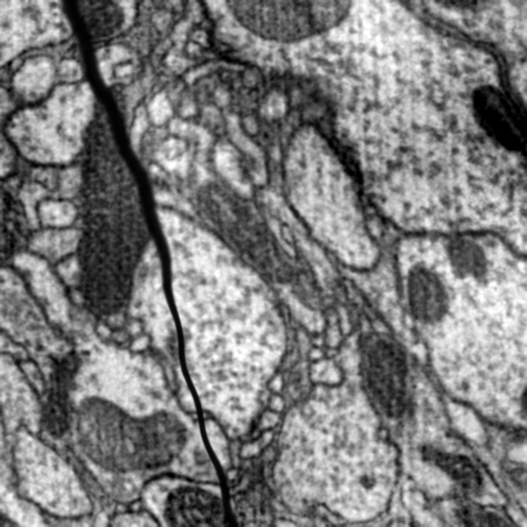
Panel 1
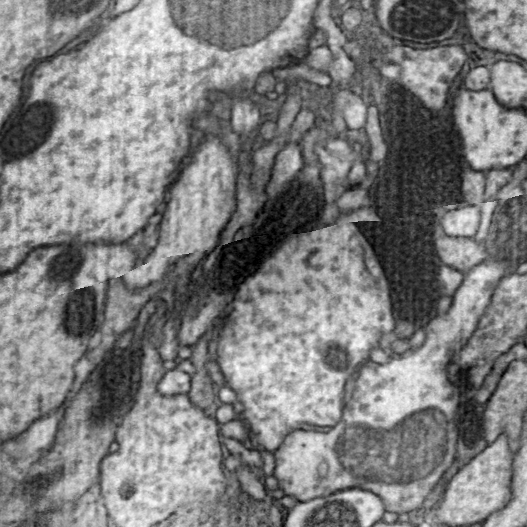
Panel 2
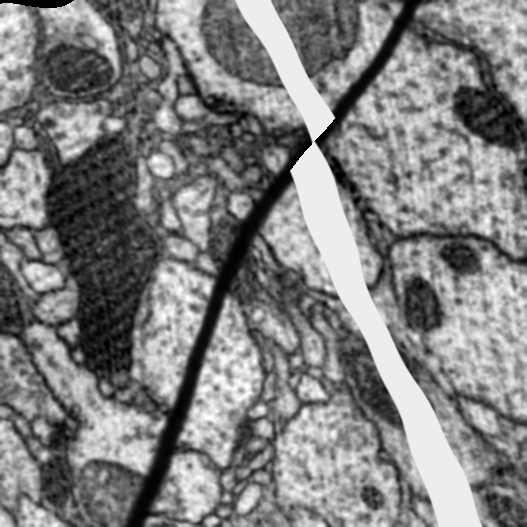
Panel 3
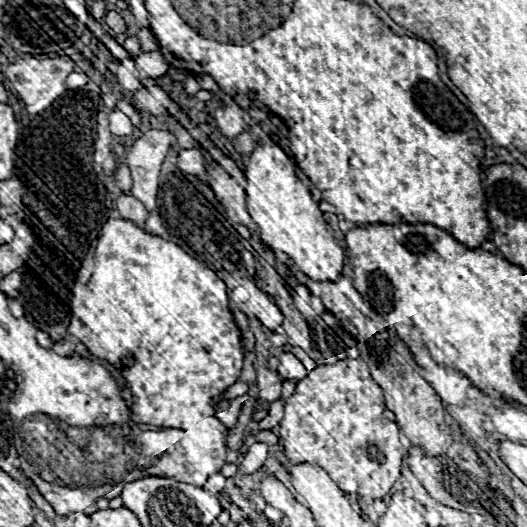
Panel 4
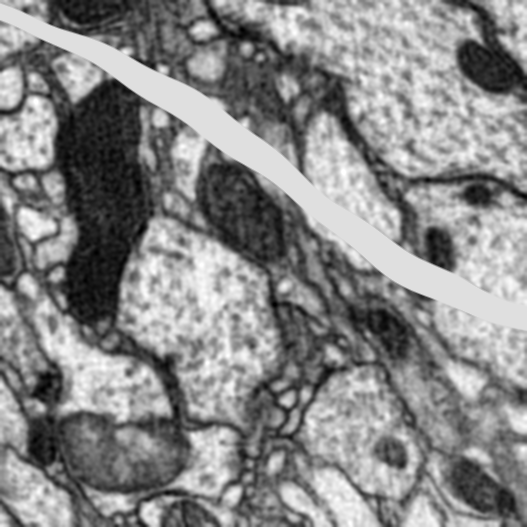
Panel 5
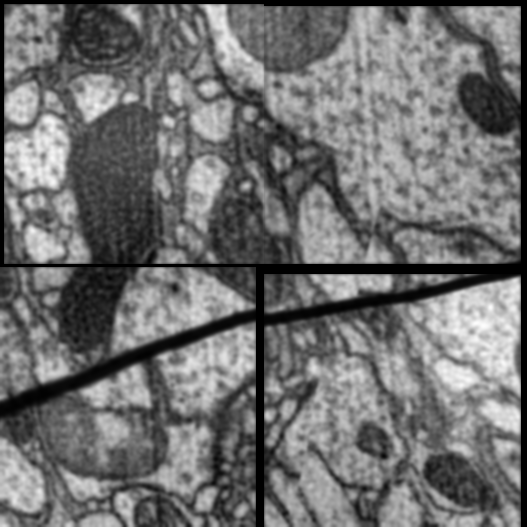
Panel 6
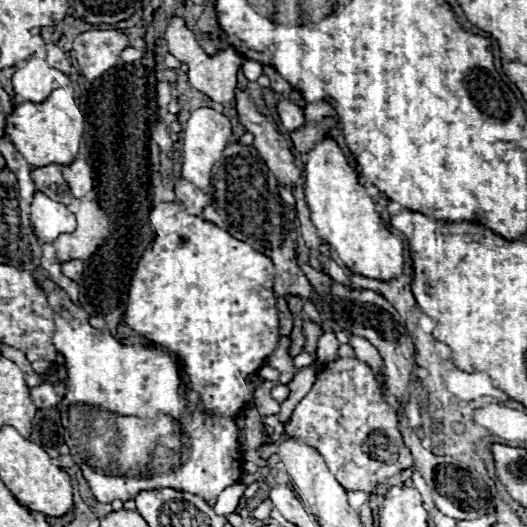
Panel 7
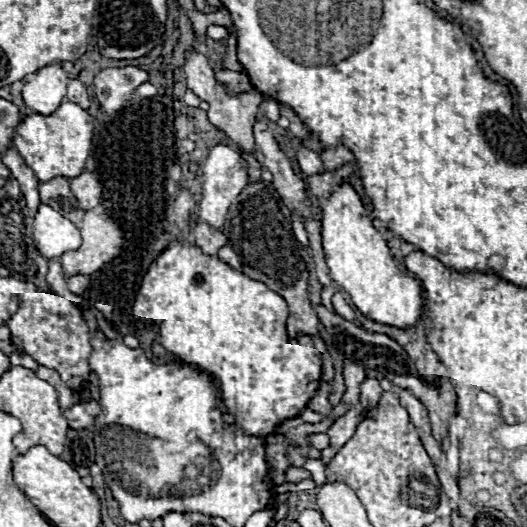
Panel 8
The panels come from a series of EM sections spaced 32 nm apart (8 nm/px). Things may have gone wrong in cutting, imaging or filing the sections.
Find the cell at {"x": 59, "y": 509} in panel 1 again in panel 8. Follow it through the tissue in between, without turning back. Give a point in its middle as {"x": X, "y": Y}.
{"x": 50, "y": 483}

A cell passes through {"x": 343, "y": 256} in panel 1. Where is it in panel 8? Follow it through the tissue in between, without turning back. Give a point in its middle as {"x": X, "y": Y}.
{"x": 358, "y": 258}

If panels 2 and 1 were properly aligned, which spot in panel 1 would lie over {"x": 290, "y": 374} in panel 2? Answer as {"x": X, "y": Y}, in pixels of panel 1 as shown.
{"x": 214, "y": 364}

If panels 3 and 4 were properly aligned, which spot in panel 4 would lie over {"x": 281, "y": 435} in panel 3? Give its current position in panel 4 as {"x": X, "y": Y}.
{"x": 290, "y": 396}

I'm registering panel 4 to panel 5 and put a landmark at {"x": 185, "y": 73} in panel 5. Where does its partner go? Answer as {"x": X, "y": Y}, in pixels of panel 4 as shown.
{"x": 131, "y": 106}

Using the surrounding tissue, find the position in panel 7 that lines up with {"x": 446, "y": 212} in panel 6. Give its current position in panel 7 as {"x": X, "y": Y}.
{"x": 450, "y": 199}

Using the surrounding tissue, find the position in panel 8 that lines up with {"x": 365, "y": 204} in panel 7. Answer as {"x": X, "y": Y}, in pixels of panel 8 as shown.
{"x": 382, "y": 247}

